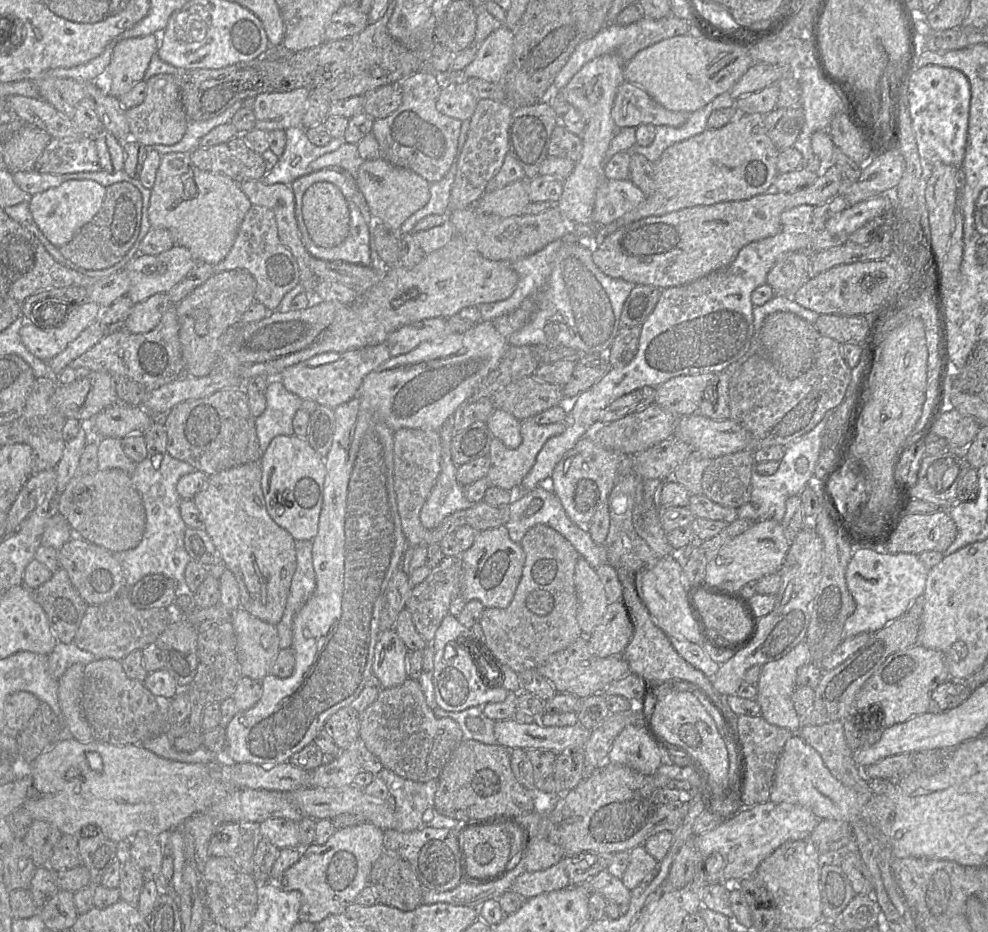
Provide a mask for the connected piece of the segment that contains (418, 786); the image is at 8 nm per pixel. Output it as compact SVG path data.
M384 767L378 776L385 782L390 796L395 801L395 825L393 829L400 832L412 832L424 828L446 828L458 834L464 827L466 821L445 817L436 810L434 796L438 788L438 779L428 782L415 782L404 779Z

